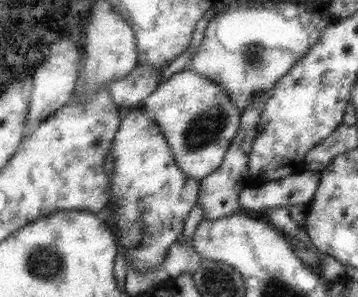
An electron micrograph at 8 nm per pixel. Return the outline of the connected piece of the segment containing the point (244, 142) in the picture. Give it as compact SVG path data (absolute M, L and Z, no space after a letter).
M267 93L259 94L258 98L253 101L253 104L242 112L239 130L237 131L236 137L231 141L229 148L226 150L220 167L211 172L211 174L207 175L204 179L200 179L197 203L203 207L205 219L215 220L216 218L241 211L239 206L239 193L251 183L248 169L248 154L258 131L262 108L265 107L264 104L267 102L268 97L269 94Z

